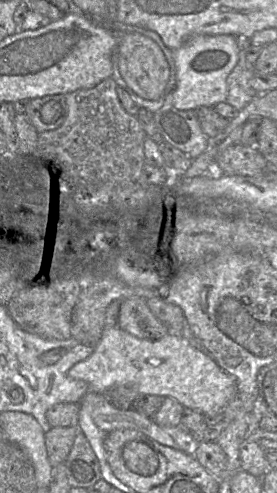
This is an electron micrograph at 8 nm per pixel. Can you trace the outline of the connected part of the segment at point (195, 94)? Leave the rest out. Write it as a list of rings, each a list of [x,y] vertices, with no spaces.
[[[198,35],[189,38],[180,48],[172,51],[176,70],[176,88],[172,93],[172,102],[176,109],[187,111],[201,106],[214,107],[226,101],[227,77],[236,66],[239,57],[236,37]]]

